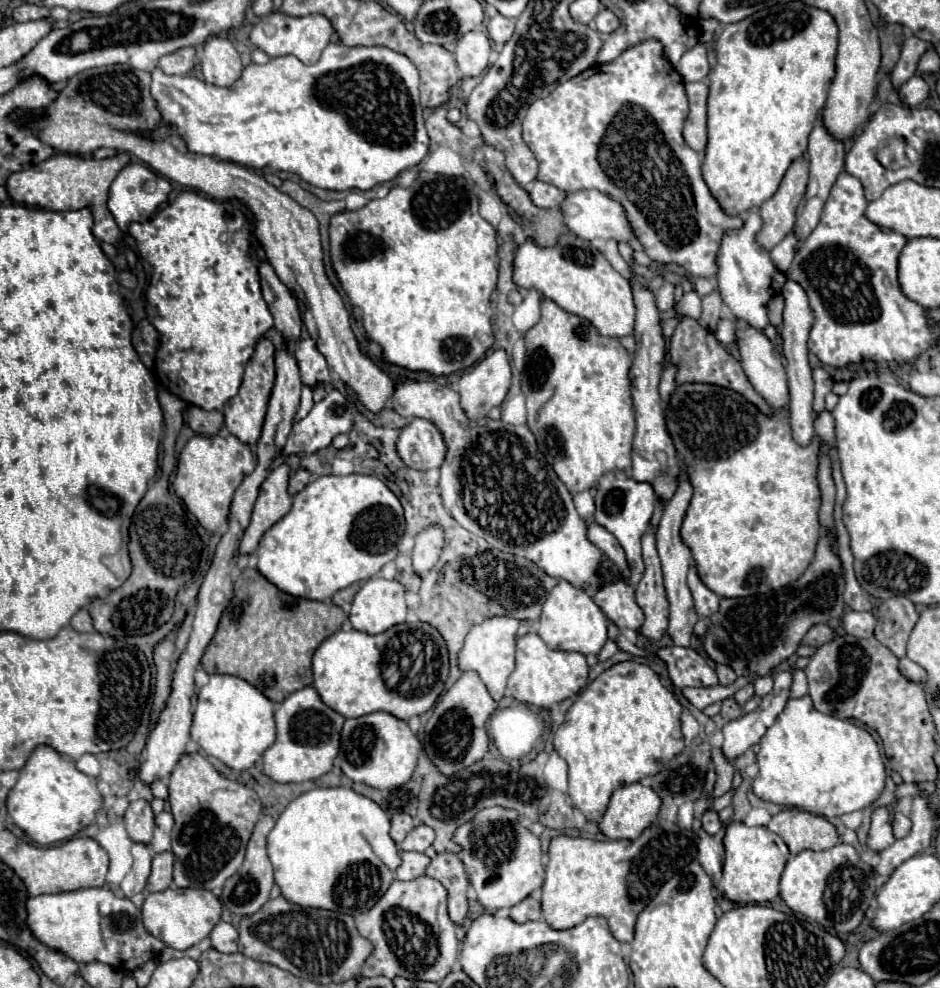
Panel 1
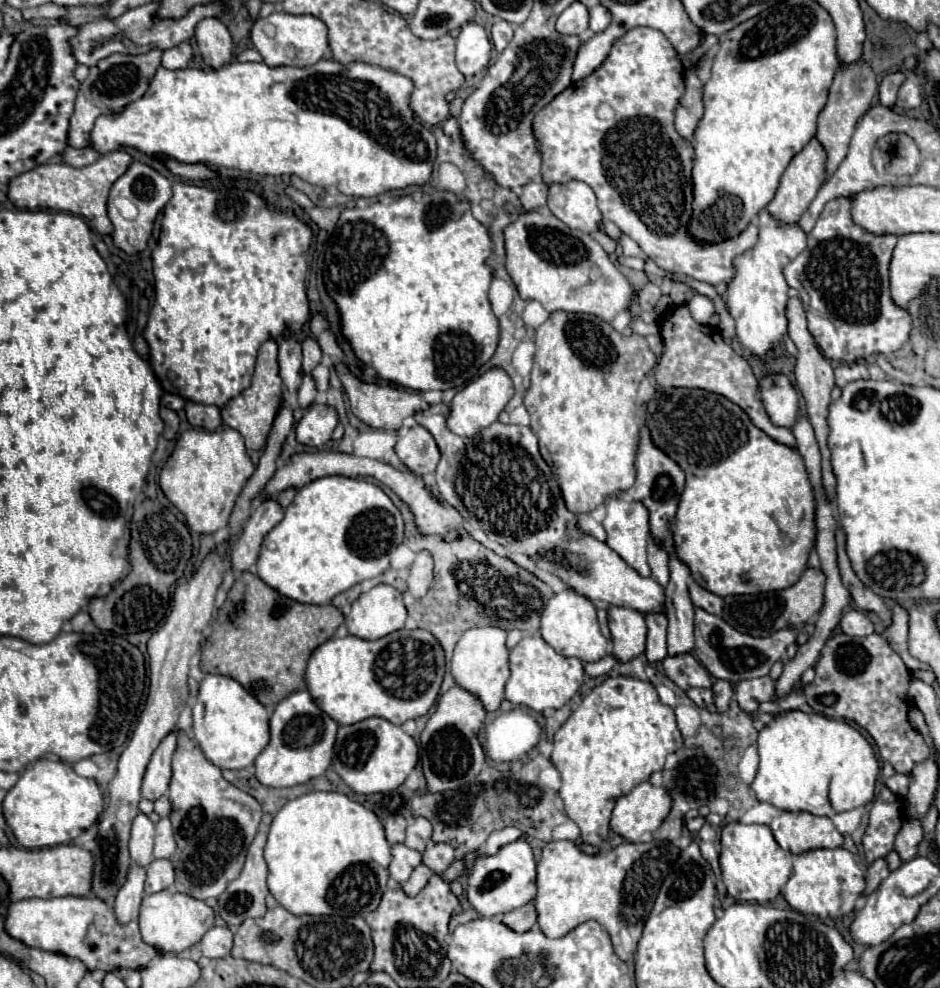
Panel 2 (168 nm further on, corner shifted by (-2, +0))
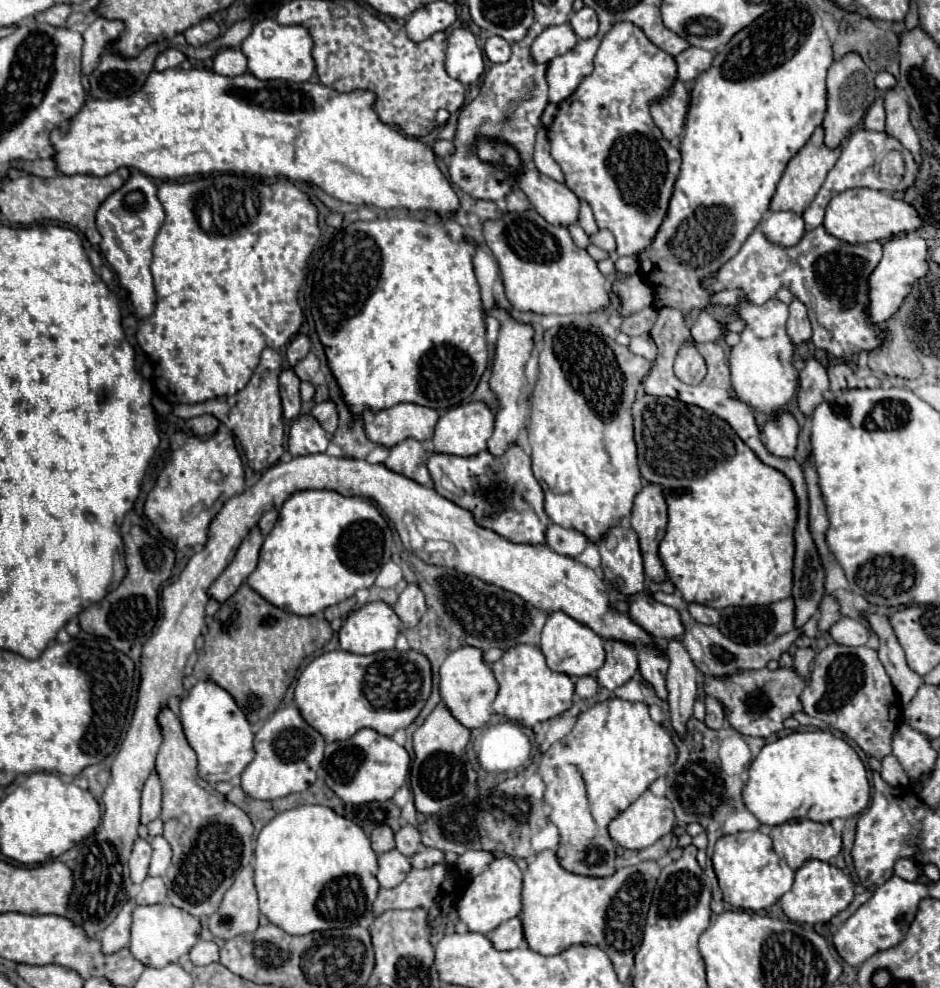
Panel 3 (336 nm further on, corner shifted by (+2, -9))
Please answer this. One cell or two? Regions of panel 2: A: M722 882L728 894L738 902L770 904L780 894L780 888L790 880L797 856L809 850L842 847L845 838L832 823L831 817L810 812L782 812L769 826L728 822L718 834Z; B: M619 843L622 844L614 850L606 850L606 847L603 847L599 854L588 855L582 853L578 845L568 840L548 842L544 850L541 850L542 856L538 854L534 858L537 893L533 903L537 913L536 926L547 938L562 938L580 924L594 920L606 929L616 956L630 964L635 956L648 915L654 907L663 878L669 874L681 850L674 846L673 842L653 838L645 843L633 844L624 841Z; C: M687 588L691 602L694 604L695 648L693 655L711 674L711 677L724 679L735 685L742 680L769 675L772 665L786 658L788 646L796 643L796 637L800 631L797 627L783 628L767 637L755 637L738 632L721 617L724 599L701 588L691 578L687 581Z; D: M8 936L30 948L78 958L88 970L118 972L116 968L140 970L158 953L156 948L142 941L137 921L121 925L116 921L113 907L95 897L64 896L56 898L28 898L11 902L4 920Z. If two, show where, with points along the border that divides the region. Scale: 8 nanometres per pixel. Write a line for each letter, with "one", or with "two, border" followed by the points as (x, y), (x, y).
A: two, border (768, 827), (771, 829), (773, 838), (782, 848), (799, 854)
B: one
C: two, border (694, 607), (701, 607), (709, 613), (720, 615)
D: one

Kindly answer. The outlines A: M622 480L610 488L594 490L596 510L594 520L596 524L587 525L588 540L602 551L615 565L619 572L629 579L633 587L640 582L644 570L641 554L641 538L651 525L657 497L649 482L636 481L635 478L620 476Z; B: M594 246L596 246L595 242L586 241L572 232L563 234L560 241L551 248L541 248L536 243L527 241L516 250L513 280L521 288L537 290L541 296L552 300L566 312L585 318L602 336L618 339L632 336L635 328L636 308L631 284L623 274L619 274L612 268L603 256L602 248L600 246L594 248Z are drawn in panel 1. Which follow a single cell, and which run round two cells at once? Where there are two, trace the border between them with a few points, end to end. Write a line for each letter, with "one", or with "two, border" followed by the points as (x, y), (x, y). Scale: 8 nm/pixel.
A: two, border (596, 524), (598, 523), (603, 526), (617, 539), (630, 568), (628, 577)
B: one

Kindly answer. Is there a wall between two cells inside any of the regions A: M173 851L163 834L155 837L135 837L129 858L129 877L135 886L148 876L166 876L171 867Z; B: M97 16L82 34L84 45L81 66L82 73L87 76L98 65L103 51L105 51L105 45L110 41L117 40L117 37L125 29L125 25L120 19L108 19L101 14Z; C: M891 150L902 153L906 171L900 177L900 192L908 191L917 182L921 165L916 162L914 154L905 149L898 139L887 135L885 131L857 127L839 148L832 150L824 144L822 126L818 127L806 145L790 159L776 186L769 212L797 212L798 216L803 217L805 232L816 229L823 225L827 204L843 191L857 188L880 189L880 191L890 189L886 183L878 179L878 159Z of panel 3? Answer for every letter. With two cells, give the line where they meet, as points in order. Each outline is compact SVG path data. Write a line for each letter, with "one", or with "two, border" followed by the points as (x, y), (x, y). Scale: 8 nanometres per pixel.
A: two, border (148, 839), (152, 851), (148, 866), (149, 875)
B: one
C: two, border (840, 147), (837, 159), (827, 173), (817, 193), (803, 210), (802, 215)

